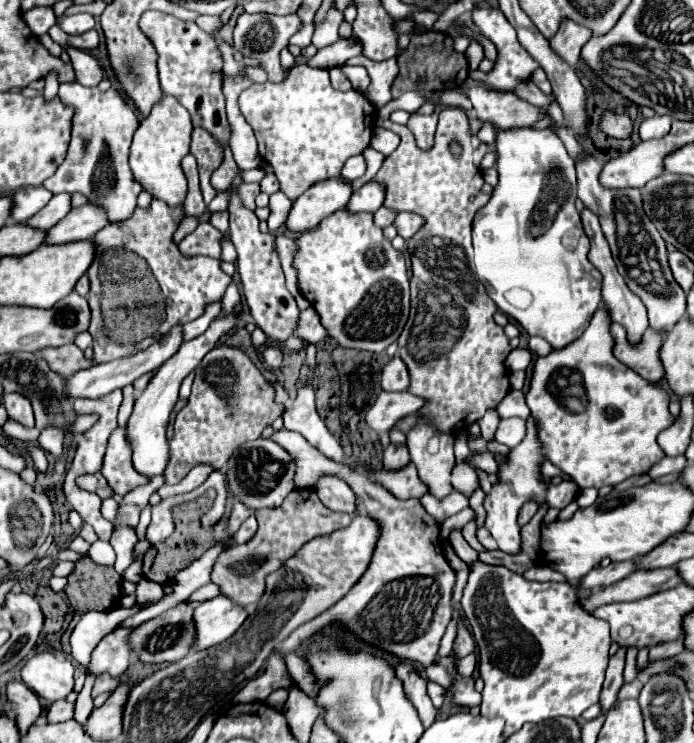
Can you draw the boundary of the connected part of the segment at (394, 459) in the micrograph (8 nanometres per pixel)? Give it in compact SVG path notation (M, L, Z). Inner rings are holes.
M389 444L383 452L383 466L387 470L399 470L403 466L409 464L409 450L407 450L407 444L401 444L401 446L393 446Z

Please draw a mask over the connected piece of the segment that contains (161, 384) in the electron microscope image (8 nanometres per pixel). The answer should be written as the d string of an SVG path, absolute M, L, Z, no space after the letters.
M239 302L235 306L235 310L223 318L217 318L211 322L211 326L207 328L207 332L203 332L201 336L189 340L189 342L183 342L183 346L179 348L179 352L169 358L159 370L157 374L149 380L147 388L143 390L143 394L135 400L135 406L133 406L133 414L127 422L127 440L131 444L131 460L133 460L133 468L137 468L139 474L143 476L157 476L157 474L163 474L167 464L169 464L169 440L167 440L167 424L169 424L169 416L171 416L171 410L175 406L175 402L179 400L179 388L181 388L181 382L185 380L185 376L189 376L197 366L199 362L203 360L203 356L213 350L219 340L223 336L227 336L231 330L235 330L237 326L237 320L239 320L239 314L243 310L243 304Z

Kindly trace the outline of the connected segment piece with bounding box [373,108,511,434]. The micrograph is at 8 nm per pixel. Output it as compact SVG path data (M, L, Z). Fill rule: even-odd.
M445 108L439 112L435 146L429 152L417 148L415 136L407 126L381 118L377 118L377 126L401 136L401 144L385 158L373 178L387 186L385 206L397 212L409 210L421 214L425 218L423 230L429 232L415 234L407 242L413 268L411 314L397 340L399 356L411 370L409 392L427 398L427 404L417 414L405 416L397 428L409 432L419 414L425 414L439 432L453 434L475 424L489 408L497 408L511 390L503 364L511 352L509 338L493 320L497 306L477 278L473 264L473 216L485 204L471 204L469 198L481 194L483 176L473 166L469 120L461 108ZM451 140L463 146L459 158L453 158L449 152Z

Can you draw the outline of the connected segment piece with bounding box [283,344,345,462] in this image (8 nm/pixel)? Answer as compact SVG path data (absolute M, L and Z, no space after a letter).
M307 344L307 363L313 370L312 377L307 380L303 388L299 388L295 402L285 410L283 414L283 424L291 432L303 434L309 444L313 444L317 450L321 450L327 458L335 462L343 462L345 454L339 444L339 440L327 430L325 422L319 418L317 408L315 408L315 393L312 388L316 365L317 348L314 344Z

